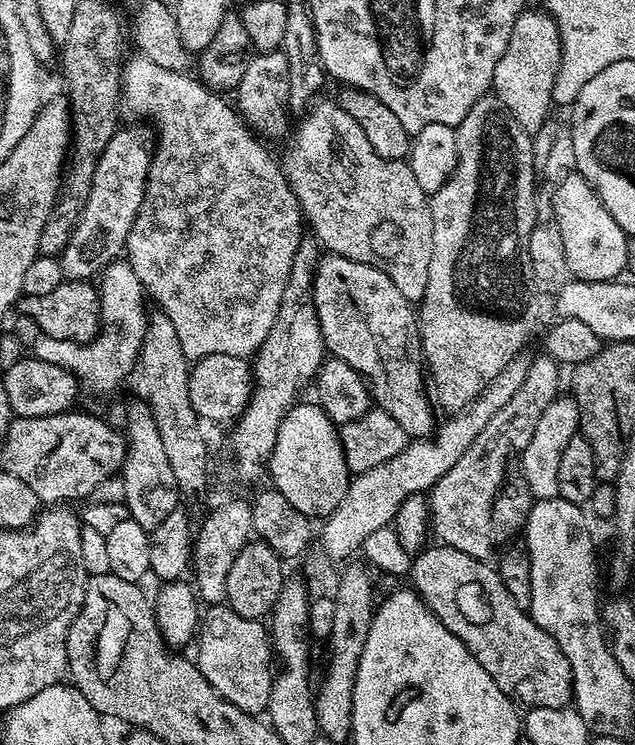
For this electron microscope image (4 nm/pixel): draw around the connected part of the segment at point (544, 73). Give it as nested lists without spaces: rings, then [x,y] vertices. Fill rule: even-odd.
[[[544,10],[521,12],[518,22],[514,22],[514,30],[510,30],[510,42],[506,42],[502,58],[498,58],[492,92],[529,134],[536,133],[549,121],[548,111],[554,108],[554,78],[558,76],[559,69],[560,31],[554,18]]]

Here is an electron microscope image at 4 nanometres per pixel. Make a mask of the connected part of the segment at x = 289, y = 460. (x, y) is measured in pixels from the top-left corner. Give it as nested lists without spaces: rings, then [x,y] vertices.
[[[299,402],[283,418],[266,470],[272,478],[271,485],[285,495],[295,509],[309,518],[318,516],[320,520],[337,509],[351,480],[339,429],[316,402]]]

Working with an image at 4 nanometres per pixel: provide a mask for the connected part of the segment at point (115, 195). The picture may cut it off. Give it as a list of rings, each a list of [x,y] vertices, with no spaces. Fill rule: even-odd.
[[[130,122],[113,134],[97,161],[79,220],[58,257],[65,279],[89,281],[125,251],[134,218],[144,200],[154,149],[155,131],[147,123]]]

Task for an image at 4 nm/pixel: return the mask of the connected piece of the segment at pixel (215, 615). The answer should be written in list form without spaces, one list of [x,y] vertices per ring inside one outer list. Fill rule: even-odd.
[[[212,606],[207,611],[194,640],[196,668],[226,702],[254,717],[267,713],[274,679],[274,649],[269,629],[261,621],[242,618],[227,606]]]

